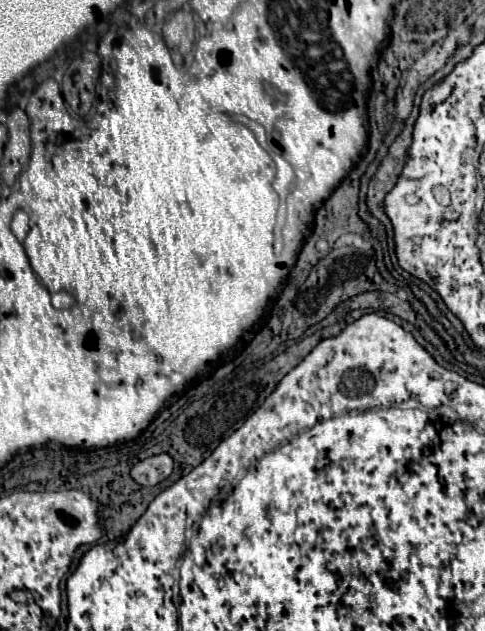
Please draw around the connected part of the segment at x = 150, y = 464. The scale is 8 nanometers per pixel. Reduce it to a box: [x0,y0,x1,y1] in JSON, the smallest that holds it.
[131,454,173,486]

